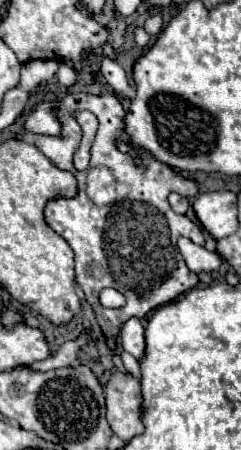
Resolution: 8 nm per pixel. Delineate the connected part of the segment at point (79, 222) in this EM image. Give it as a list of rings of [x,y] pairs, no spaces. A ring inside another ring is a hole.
[[[75,93],[61,99],[61,111],[59,119],[63,123],[61,137],[45,137],[37,135],[33,137],[33,145],[55,165],[71,171],[71,153],[75,153],[77,143],[81,143],[81,127],[75,119],[77,111],[91,111],[99,119],[99,129],[95,135],[95,141],[91,145],[91,161],[89,167],[107,167],[111,169],[117,183],[125,183],[131,187],[131,193],[125,201],[109,207],[97,207],[85,193],[85,175],[87,171],[75,171],[79,193],[75,199],[57,199],[49,201],[45,207],[45,221],[47,225],[59,233],[75,251],[75,275],[77,283],[81,285],[85,293],[85,301],[93,307],[95,317],[99,321],[99,327],[107,339],[107,347],[111,351],[117,349],[115,337],[121,331],[121,325],[131,319],[139,317],[143,319],[153,309],[161,307],[163,303],[169,303],[177,299],[181,293],[193,289],[199,283],[197,273],[189,271],[183,255],[177,249],[177,239],[187,237],[195,245],[205,245],[201,227],[193,221],[189,221],[185,215],[177,215],[167,197],[171,191],[183,193],[183,195],[197,195],[199,187],[195,181],[183,179],[177,171],[167,167],[165,163],[159,163],[157,159],[151,159],[151,155],[145,153],[143,165],[135,165],[133,157],[129,153],[121,153],[115,145],[115,141],[125,137],[123,131],[123,107],[119,97],[105,93],[105,95],[93,95],[93,93]],[[105,287],[113,287],[123,293],[125,307],[121,309],[105,309],[99,303],[99,293]]]

